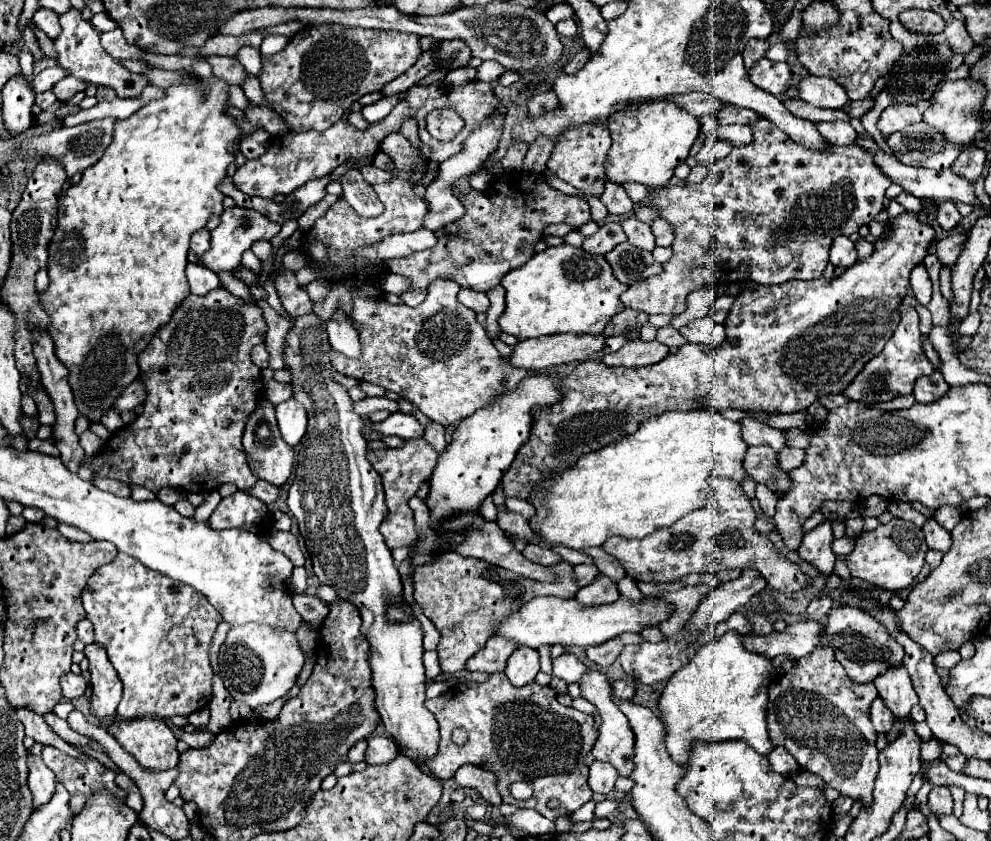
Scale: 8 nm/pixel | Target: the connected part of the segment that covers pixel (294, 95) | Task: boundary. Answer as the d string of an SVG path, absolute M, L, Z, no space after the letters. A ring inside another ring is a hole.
M340 24L306 26L290 38L282 52L262 56L258 80L266 106L278 112L292 132L322 132L336 124L364 94L378 92L390 80L404 74L422 54L418 40L418 36L404 32L346 28Z

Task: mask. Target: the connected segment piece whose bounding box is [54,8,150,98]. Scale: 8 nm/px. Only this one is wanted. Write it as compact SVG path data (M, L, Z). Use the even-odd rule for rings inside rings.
M72 8L70 12L62 14L60 24L62 24L62 34L54 40L54 50L58 52L58 64L62 68L66 68L72 76L76 76L80 80L86 80L90 84L110 86L110 88L116 90L116 94L120 98L138 98L142 94L144 86L150 84L146 76L126 70L118 60L114 60L114 58L106 56L106 52L102 52L98 30L90 22L82 20L80 10Z

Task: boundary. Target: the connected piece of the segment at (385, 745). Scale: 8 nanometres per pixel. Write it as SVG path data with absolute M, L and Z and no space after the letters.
M370 736L364 762L368 766L388 764L398 756L398 746L388 736Z

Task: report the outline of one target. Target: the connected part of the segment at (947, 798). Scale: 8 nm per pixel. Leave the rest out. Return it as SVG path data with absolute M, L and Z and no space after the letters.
M934 786L928 794L928 806L932 814L952 814L952 794L944 786Z

